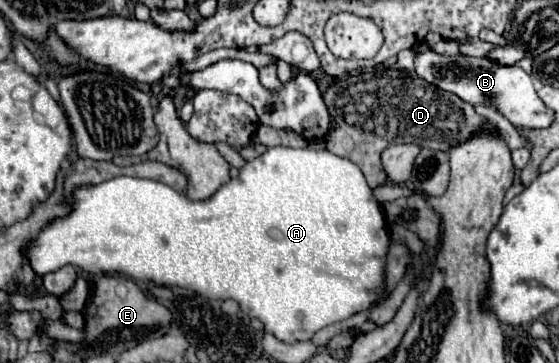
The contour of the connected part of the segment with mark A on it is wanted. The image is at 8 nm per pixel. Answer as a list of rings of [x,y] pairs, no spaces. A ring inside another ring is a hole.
[[[270,147],[266,153],[256,157],[254,161],[248,161],[236,179],[230,179],[226,185],[222,185],[212,197],[204,201],[192,201],[184,193],[174,191],[172,187],[152,181],[152,179],[140,179],[140,177],[114,177],[110,181],[104,181],[94,187],[80,187],[74,191],[74,203],[70,215],[56,219],[52,225],[40,231],[40,235],[30,243],[26,249],[26,259],[34,267],[38,275],[54,273],[62,269],[64,265],[74,265],[90,275],[100,273],[122,273],[132,279],[140,281],[154,281],[156,285],[164,287],[184,287],[198,295],[204,295],[208,299],[234,299],[240,303],[242,311],[252,319],[260,319],[268,333],[276,335],[284,343],[296,343],[296,341],[308,341],[312,339],[314,331],[320,331],[326,325],[332,325],[336,321],[348,319],[350,315],[364,311],[372,307],[378,301],[378,295],[382,293],[382,271],[386,261],[386,249],[388,249],[388,229],[384,223],[382,209],[378,201],[372,195],[372,189],[368,187],[362,171],[344,157],[338,157],[324,151],[314,151],[310,147],[294,149],[294,147]]]

